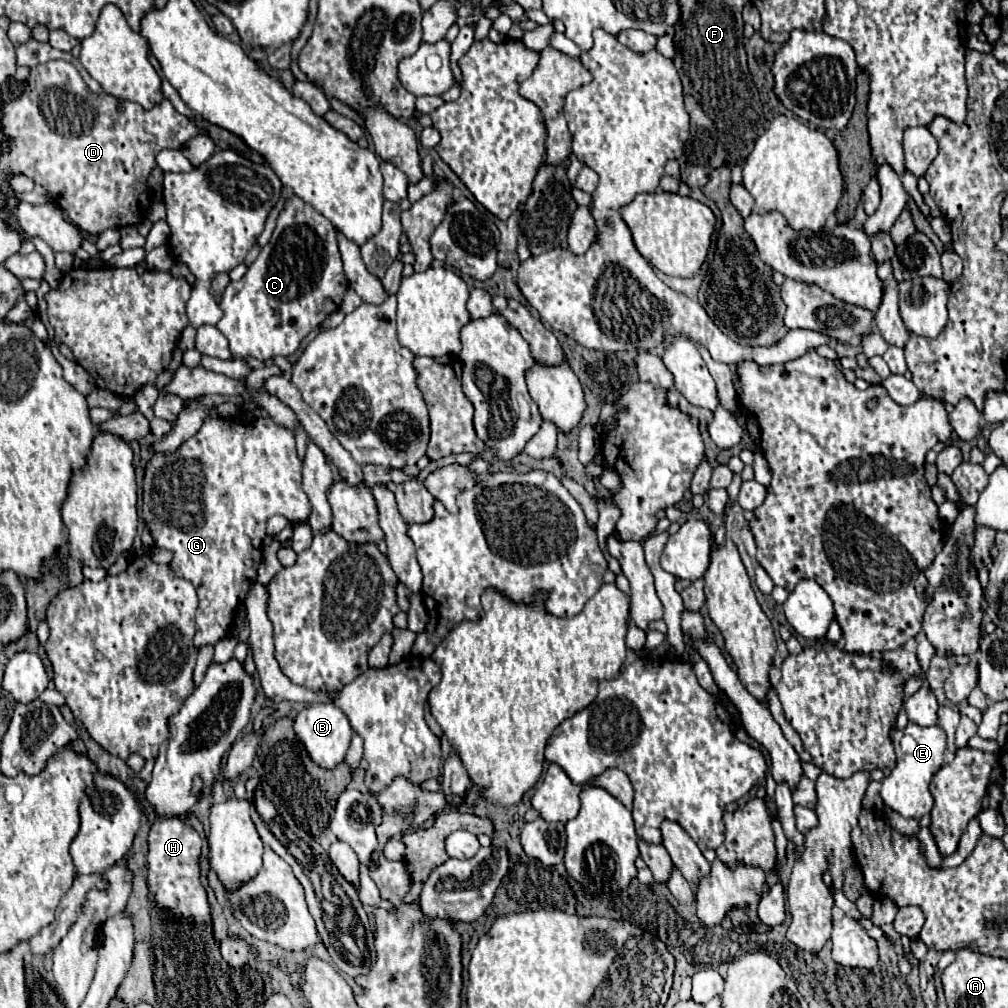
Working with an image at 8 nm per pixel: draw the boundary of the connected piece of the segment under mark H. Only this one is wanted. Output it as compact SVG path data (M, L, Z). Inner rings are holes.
M162 819L152 825L148 837L148 889L156 903L172 917L212 923L206 891L200 885L198 857L202 849L200 835L180 819Z

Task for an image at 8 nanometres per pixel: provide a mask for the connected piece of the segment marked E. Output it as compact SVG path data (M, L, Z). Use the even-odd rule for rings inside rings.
M908 723L904 729L896 729L893 735L893 746L896 749L896 767L892 773L882 781L882 801L886 807L894 809L902 817L916 817L930 813L934 799L928 791L932 775L944 765L944 749L946 749L946 733L940 725L920 727Z

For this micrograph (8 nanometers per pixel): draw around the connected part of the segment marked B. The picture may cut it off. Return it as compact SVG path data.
M314 703L304 707L294 719L294 731L296 737L304 743L312 761L316 761L320 767L334 769L338 763L344 761L352 737L352 727L348 723L348 717L334 703Z

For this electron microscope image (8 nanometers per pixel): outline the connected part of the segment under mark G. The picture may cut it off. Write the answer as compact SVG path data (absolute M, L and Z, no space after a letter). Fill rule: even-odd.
M208 417L206 423L202 425L202 429L192 439L188 439L176 453L154 455L148 461L146 471L144 471L144 483L142 483L142 489L144 489L142 515L144 515L144 521L146 521L146 525L148 525L148 529L150 529L152 537L154 537L154 545L156 547L162 547L162 549L168 549L168 551L174 553L174 559L170 563L170 569L178 577L188 579L196 587L196 591L198 591L200 605L198 605L198 611L196 611L196 637L194 637L196 647L204 647L208 643L214 645L214 643L218 643L226 635L226 631L232 625L234 609L246 599L246 593L256 583L256 571L258 571L258 565L262 561L260 545L262 545L262 539L266 535L266 519L272 517L272 515L282 515L282 517L286 517L292 523L300 523L300 521L306 521L308 519L308 515L310 515L310 501L308 501L308 495L302 489L302 475L300 475L300 471L302 471L302 461L298 459L294 433L288 431L288 427L280 427L270 417L268 419L256 419L252 425L240 425L236 421L228 421L228 419L222 419L222 417L218 417L218 419Z

